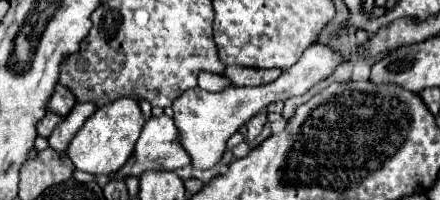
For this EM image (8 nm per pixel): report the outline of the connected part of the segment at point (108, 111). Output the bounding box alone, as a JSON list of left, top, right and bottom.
[67,98,147,176]

